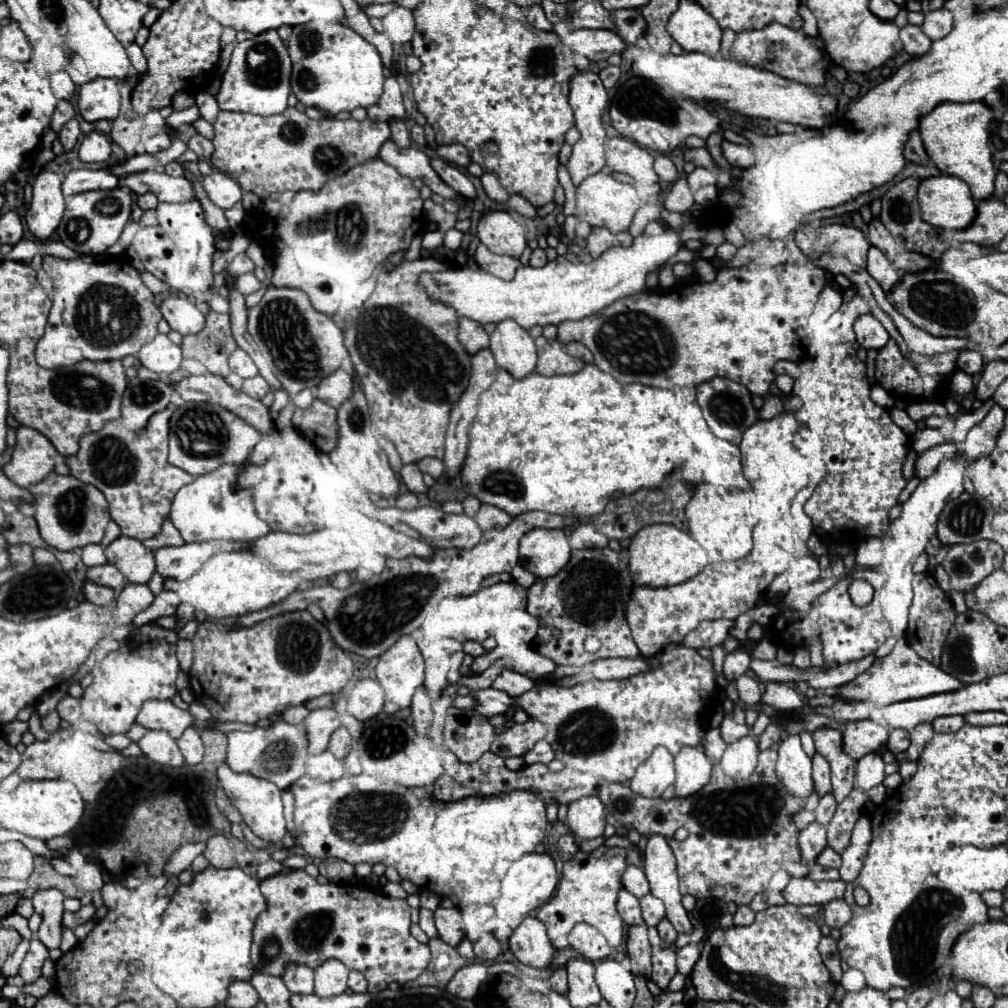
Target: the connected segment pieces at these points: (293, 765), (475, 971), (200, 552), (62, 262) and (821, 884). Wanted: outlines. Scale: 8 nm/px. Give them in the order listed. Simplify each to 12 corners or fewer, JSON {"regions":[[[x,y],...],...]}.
{"regions":[[[283,719],[229,737],[227,765],[289,789],[307,735]],[[471,963],[449,981],[447,991],[473,999],[495,975],[519,975],[515,963]],[[201,543],[155,551],[157,573],[185,581],[213,555]],[[45,255],[45,369],[137,355],[155,295],[127,259]],[[791,879],[791,905],[827,905],[843,898],[845,881]]]}

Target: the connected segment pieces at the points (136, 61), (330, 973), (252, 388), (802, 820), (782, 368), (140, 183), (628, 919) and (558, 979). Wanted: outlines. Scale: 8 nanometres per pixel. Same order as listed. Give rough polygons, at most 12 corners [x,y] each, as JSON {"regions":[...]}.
{"regions":[[[137,43],[127,47],[133,69],[139,75],[147,71],[147,61]],[[329,959],[315,969],[315,995],[347,989],[349,969]],[[261,375],[245,379],[241,391],[263,399],[271,391]],[[807,809],[793,815],[797,829],[803,829],[813,821],[815,815]],[[779,361],[775,373],[799,375],[801,365],[797,361]],[[141,171],[121,179],[139,195],[151,191],[159,201],[195,199],[185,177]],[[621,889],[617,911],[623,921],[643,925],[639,899]],[[555,969],[549,977],[549,985],[557,993],[567,993],[565,969]]]}

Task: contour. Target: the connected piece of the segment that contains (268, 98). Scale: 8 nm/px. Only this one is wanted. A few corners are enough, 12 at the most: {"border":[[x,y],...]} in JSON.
{"border":[[275,29],[237,43],[219,109],[287,109],[291,59]]}

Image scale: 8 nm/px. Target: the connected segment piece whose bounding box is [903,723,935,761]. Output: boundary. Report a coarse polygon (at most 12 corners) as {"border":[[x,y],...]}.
{"border":[[921,723],[911,731],[911,745],[903,753],[907,761],[919,759],[931,741],[931,723]]}

